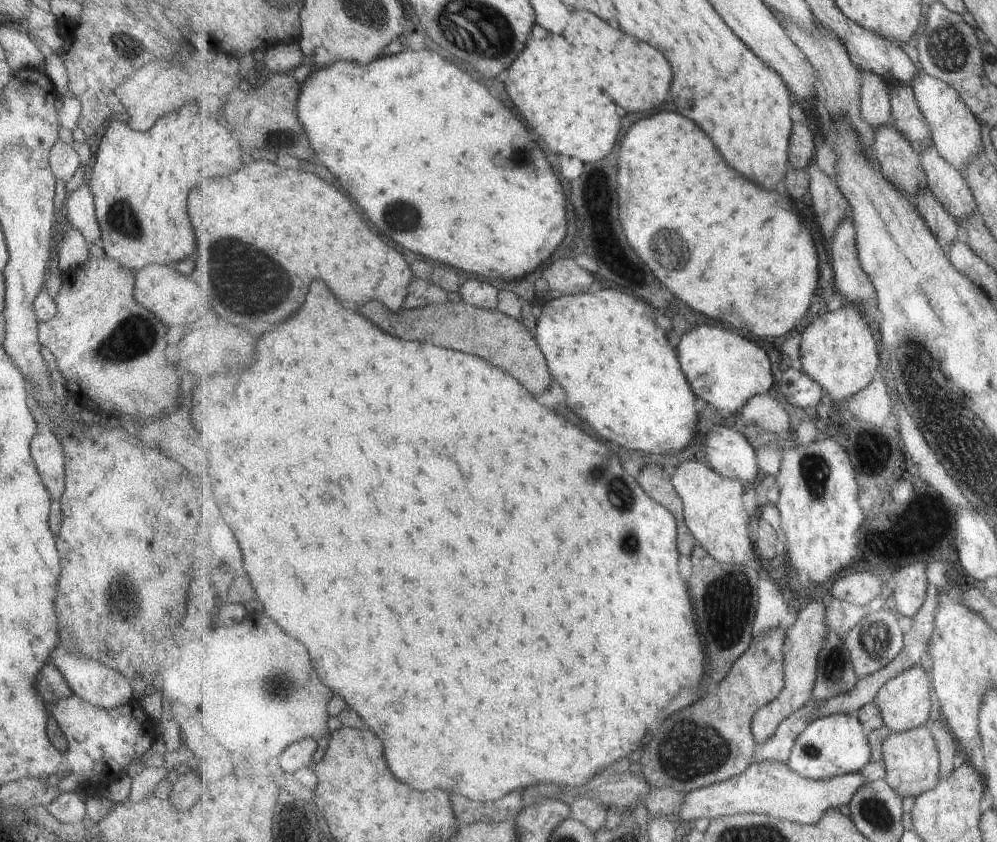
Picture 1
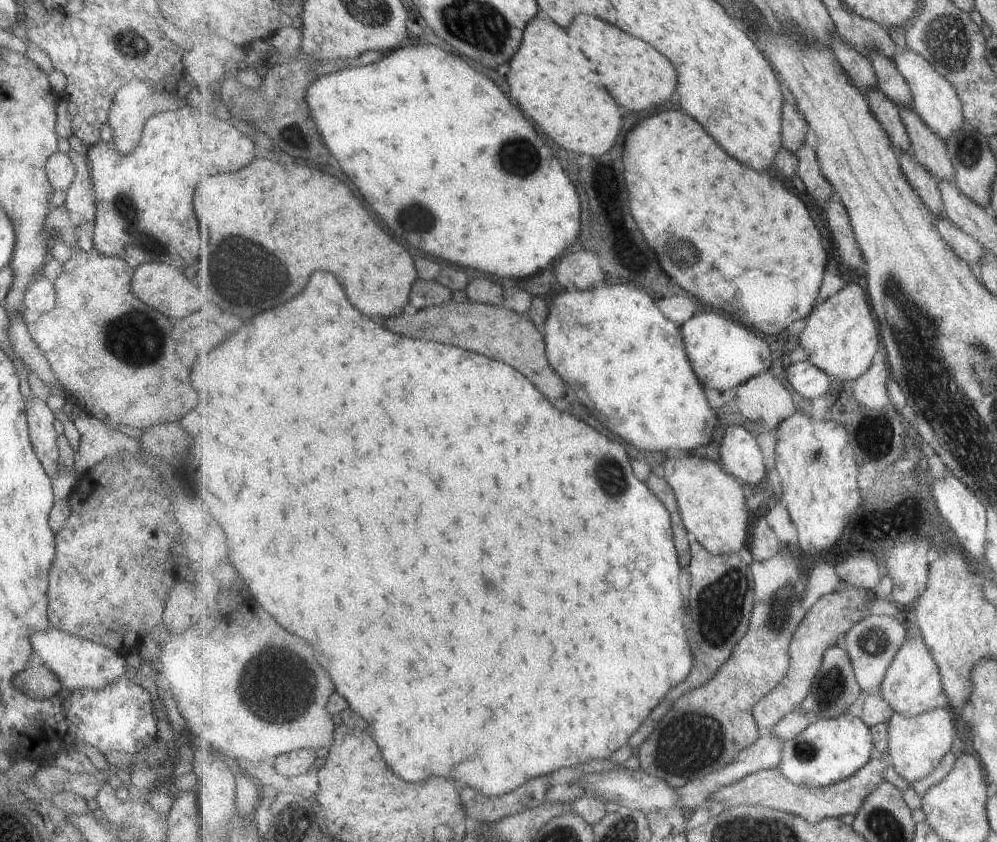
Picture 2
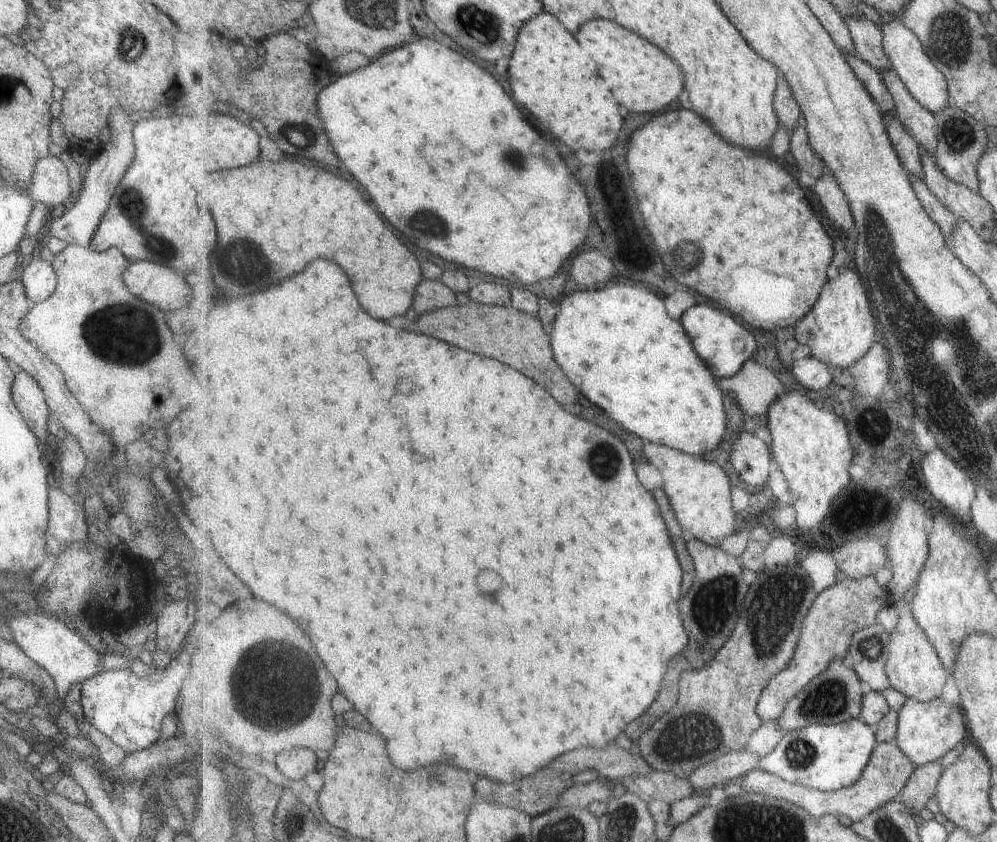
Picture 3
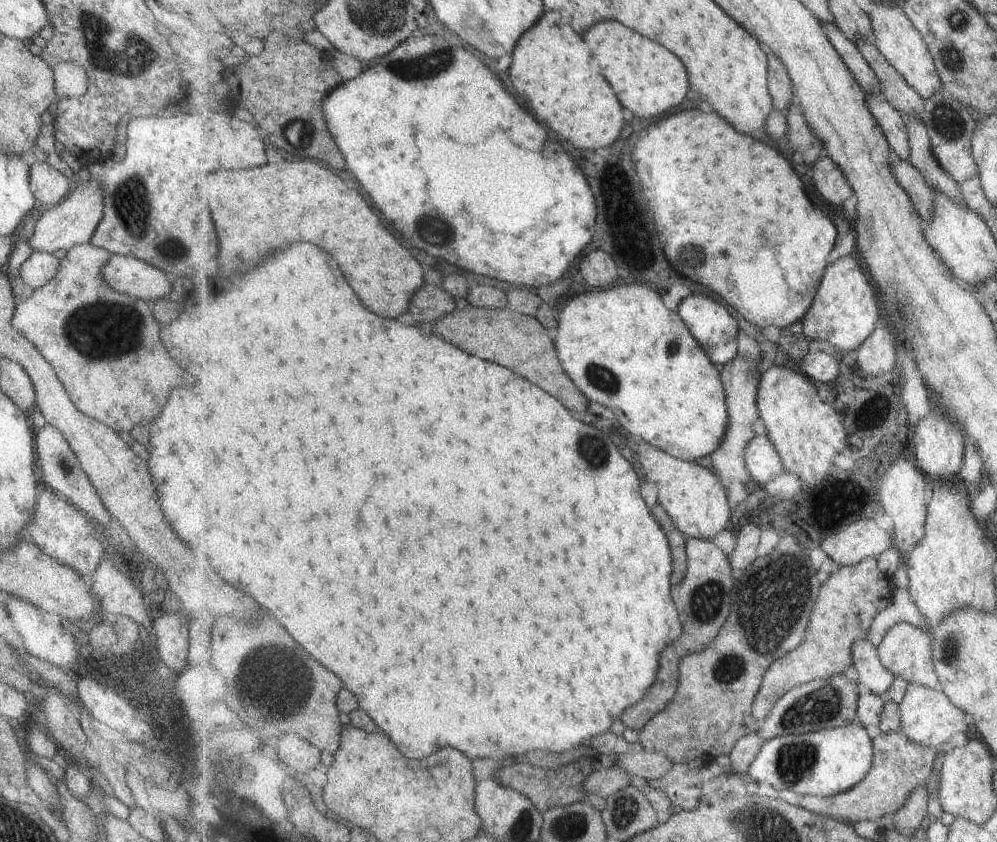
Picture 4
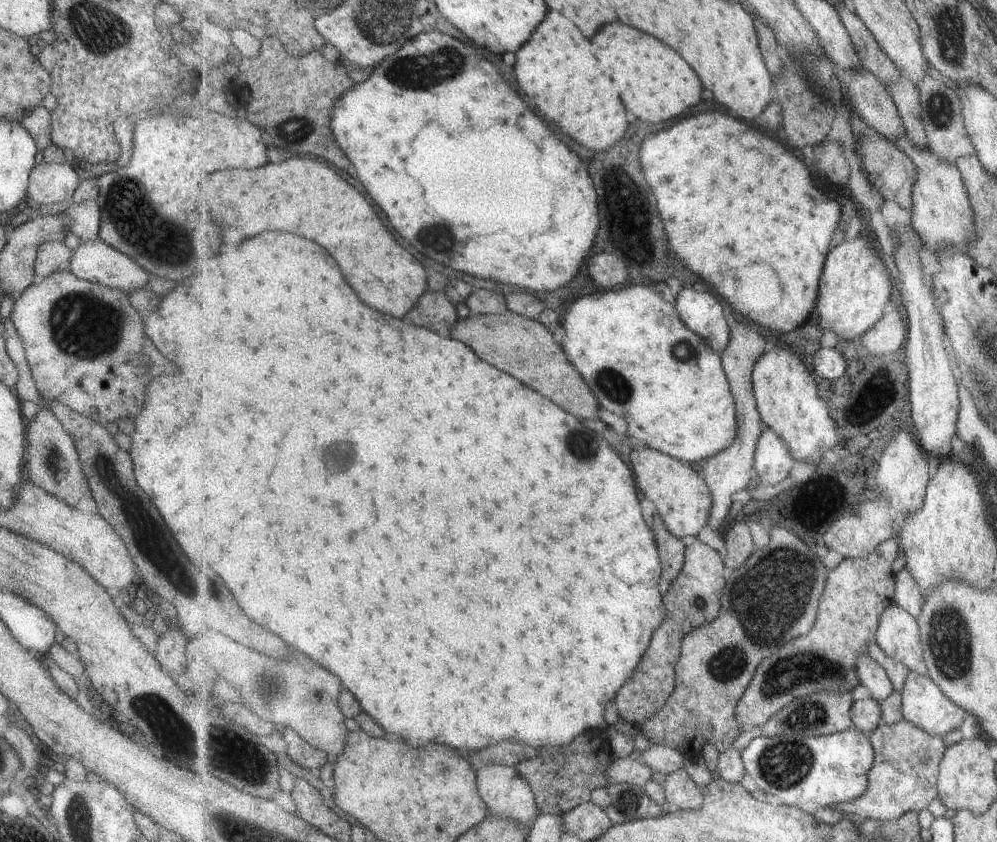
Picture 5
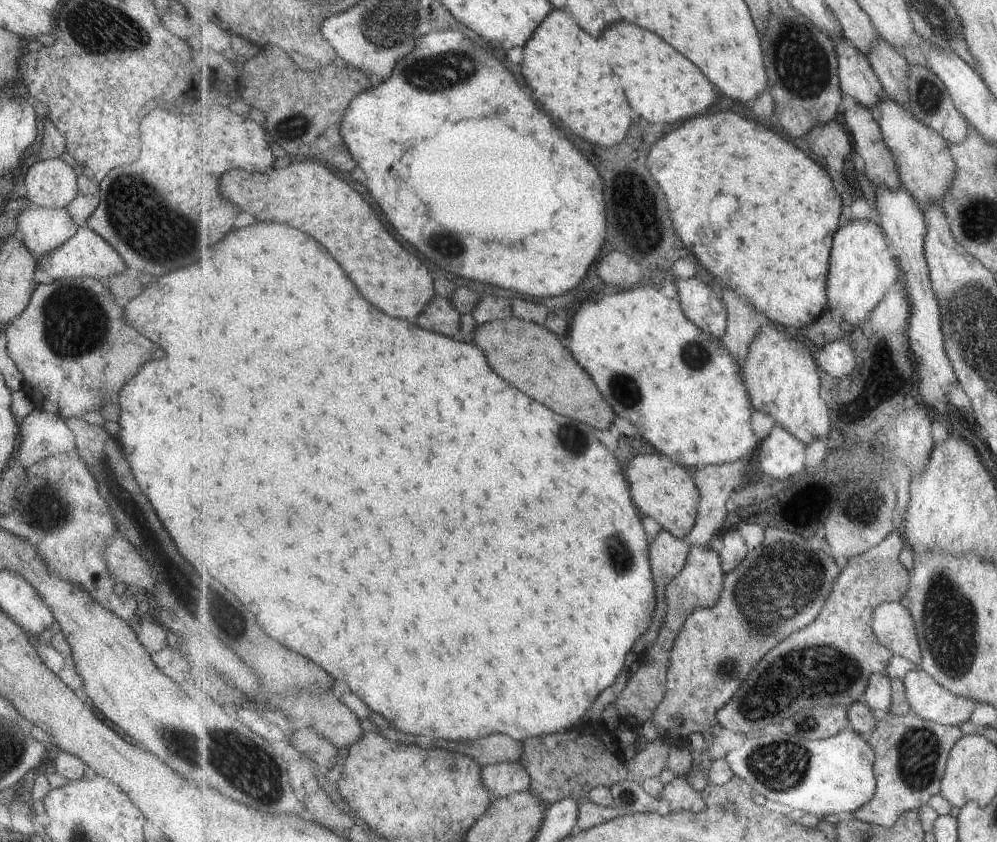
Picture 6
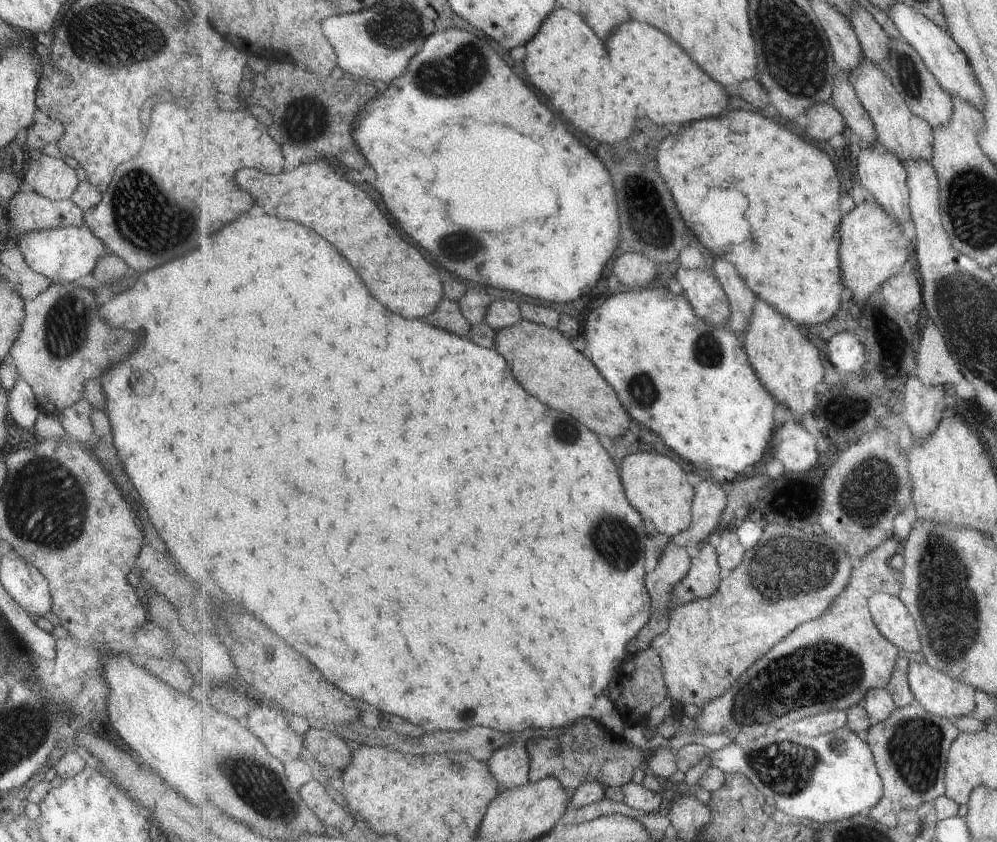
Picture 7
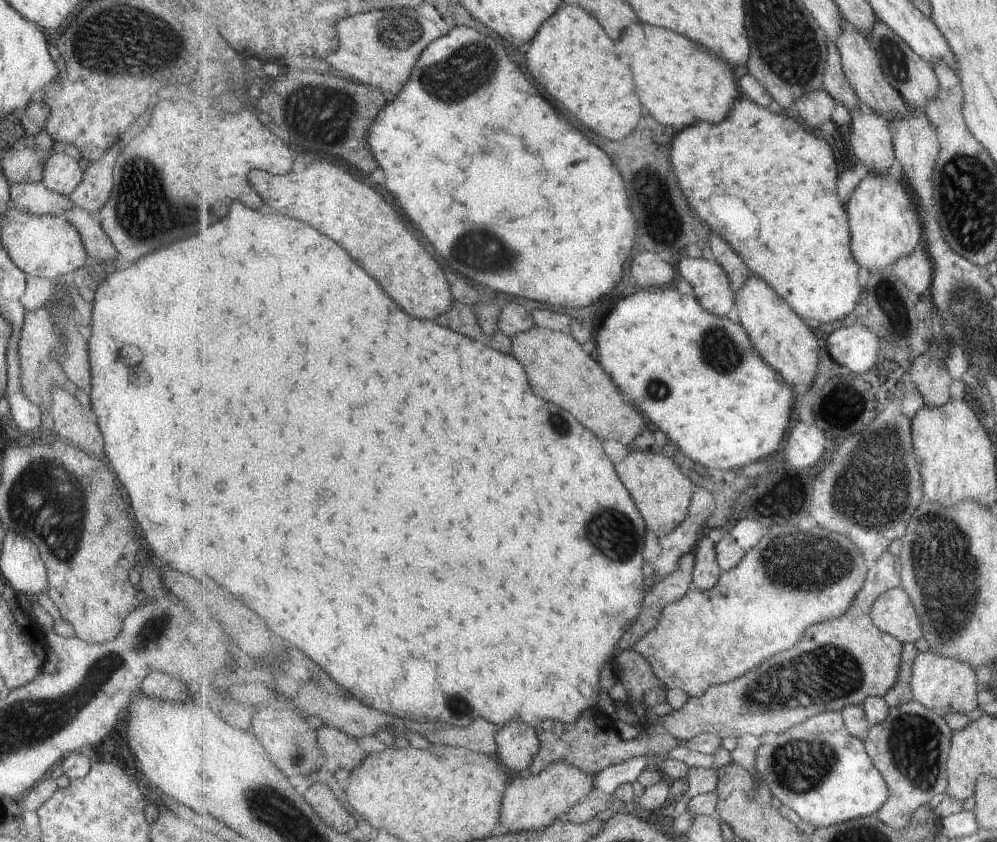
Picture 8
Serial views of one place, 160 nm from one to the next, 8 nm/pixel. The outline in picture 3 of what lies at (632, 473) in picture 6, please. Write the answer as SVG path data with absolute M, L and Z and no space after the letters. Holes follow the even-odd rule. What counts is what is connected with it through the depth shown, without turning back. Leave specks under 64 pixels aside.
M644 442L643 452L651 464L663 475L665 492L676 511L677 520L684 527L685 534L701 539L714 547L721 547L723 541L736 531L739 513L734 506L732 485L729 476L715 462L703 460L700 456L690 455L674 448Z

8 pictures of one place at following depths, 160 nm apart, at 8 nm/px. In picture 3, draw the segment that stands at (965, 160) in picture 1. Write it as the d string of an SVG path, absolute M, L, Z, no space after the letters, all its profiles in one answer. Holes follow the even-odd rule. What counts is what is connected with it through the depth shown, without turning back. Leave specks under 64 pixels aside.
M900 20L882 24L884 32L884 49L892 62L892 68L908 86L912 95L933 114L952 104L948 89L948 78L937 68L936 63L927 54L920 38Z

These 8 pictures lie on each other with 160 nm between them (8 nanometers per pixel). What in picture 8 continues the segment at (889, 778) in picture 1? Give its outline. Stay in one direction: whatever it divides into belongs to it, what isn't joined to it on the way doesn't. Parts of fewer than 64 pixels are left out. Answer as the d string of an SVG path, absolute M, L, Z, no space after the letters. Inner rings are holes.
M935 651L920 652L914 662L912 676L912 691L914 700L923 706L937 711L937 714L945 716L951 713L965 713L977 715L977 694L981 690L977 686L975 669L969 663L938 655Z

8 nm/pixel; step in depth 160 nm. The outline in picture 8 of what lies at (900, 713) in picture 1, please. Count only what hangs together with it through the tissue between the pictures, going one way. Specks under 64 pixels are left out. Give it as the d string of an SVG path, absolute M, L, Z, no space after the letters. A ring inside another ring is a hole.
M902 586L881 594L872 606L872 619L882 631L892 634L903 644L924 638L920 616Z

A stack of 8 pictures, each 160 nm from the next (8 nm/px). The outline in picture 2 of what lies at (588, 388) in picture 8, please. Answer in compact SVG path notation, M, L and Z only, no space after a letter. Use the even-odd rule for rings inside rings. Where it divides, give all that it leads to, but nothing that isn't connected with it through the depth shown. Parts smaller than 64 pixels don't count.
M468 300L460 304L451 302L436 306L436 308L427 308L427 310L417 312L417 316L405 314L403 320L405 320L405 324L403 324L405 330L401 334L405 334L405 336L425 338L425 340L427 338L441 340L447 345L473 350L473 352L485 354L489 358L497 358L511 366L515 364L515 368L521 370L521 374L525 374L547 398L555 400L565 394L563 378L549 366L545 335L537 330L537 326L530 319L527 320L525 315L517 311L512 311L505 306L498 307ZM489 334L491 334L493 344L489 344L489 340L487 340Z

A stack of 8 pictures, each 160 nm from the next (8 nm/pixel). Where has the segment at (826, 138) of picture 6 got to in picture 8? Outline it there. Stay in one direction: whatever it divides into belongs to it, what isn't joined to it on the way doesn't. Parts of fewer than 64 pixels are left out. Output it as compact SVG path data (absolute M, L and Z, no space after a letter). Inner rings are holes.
M825 90L815 91L797 99L793 108L807 125L818 129L825 122L833 122L836 100Z

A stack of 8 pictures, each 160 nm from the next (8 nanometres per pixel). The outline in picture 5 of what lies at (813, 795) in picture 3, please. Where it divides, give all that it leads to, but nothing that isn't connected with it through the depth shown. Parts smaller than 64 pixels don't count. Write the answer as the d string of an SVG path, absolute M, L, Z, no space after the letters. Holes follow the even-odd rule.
M905 718L901 722L892 725L881 724L869 734L869 737L876 750L876 761L868 774L867 793L855 800L829 808L833 808L836 811L841 810L843 814L857 814L862 820L879 819L882 821L896 821L909 811L929 810L931 803L939 794L938 778L940 777L940 764L945 751L949 748L945 746L943 738L929 734L926 730Z

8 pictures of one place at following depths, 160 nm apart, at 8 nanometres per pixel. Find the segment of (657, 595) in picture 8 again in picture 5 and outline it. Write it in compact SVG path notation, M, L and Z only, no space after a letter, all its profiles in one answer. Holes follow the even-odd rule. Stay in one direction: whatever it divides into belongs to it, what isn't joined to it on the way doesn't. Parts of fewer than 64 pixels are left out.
M659 513L655 514L654 525L651 528L656 534L658 549L663 562L664 574L660 580L660 589L666 595L673 581L680 576L686 561L686 546L681 539L669 530Z

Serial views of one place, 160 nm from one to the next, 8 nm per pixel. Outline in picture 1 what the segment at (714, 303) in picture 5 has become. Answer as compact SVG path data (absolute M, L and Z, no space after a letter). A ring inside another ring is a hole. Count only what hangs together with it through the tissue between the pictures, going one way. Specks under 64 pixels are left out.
M704 324L685 332L677 348L682 370L698 400L715 406L716 410L727 412L731 420L741 414L748 400L757 395L766 395L775 384L767 351L741 334L723 328L721 324Z

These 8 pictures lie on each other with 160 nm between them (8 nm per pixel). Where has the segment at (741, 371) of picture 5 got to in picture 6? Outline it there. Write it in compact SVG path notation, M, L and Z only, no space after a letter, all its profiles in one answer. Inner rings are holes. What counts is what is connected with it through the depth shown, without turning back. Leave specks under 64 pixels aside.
M727 287L721 289L721 298L728 310L728 332L724 336L724 345L744 372L751 345L760 336L762 326L768 318L756 313L749 304L745 306L745 301L736 294L737 290ZM741 459L724 465L707 465L695 472L694 481L700 487L701 498L696 525L688 536L691 546L709 546L711 537L717 535L717 532L725 526L725 522L727 522L727 502L729 502L733 490L741 484L741 479L748 475L749 462L747 461L748 459Z

